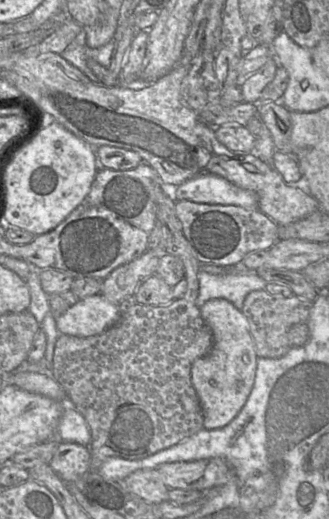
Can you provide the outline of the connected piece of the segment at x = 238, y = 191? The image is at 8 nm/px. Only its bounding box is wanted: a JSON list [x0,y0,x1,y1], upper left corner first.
[176,175,258,210]

